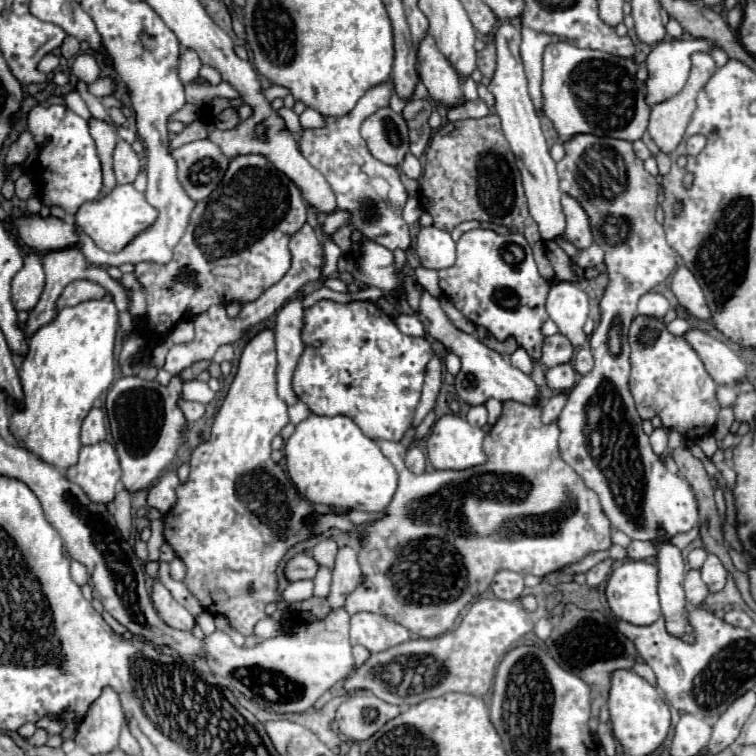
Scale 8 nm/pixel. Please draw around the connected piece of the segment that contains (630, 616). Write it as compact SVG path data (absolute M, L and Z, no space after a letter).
M625 560L619 564L607 580L607 602L619 620L635 626L649 626L661 616L657 598L657 566L645 560Z

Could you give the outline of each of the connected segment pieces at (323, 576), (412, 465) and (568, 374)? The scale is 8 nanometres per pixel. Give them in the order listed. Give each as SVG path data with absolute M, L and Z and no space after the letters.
M321 566L317 576L313 578L313 582L315 582L315 596L325 598L329 594L329 586L331 586L331 570Z
M417 446L407 450L405 466L407 466L411 472L415 472L415 474L421 474L421 472L425 470L425 456L423 456L423 452L421 452Z
M559 364L555 368L549 368L547 374L547 384L555 392L569 392L575 386L575 370L571 364Z

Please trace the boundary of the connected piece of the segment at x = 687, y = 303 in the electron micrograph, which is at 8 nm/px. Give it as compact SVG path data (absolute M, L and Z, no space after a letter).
M679 266L677 272L673 274L671 290L677 296L679 304L689 310L689 314L693 314L699 320L709 320L711 318L705 296L701 292L701 286L697 284L695 276L685 266Z

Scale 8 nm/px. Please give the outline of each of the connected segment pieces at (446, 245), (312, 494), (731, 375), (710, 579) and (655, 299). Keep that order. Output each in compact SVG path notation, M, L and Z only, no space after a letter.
M427 226L419 230L415 250L421 260L421 266L425 268L441 270L453 266L455 262L455 242L451 234L435 226Z
M311 414L309 418L297 424L293 436L285 442L285 456L287 472L293 484L297 486L299 494L313 504L351 508L361 512L383 512L397 490L397 472L393 464L381 454L377 444L371 438L367 438L351 418L345 416L327 418Z
M697 328L687 330L683 334L683 338L697 352L697 356L701 358L705 370L711 374L711 378L717 384L733 386L735 382L745 378L745 374L747 374L745 362L723 342L711 338L709 334L705 334Z
M709 554L703 568L701 568L701 578L707 584L709 592L721 592L725 588L727 580L727 570L723 568L721 560L715 554Z
M657 292L645 294L639 304L637 304L637 314L639 316L651 316L651 318L663 318L665 312L669 310L669 302L665 296Z

